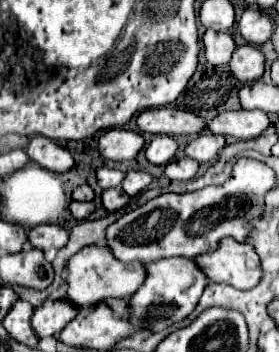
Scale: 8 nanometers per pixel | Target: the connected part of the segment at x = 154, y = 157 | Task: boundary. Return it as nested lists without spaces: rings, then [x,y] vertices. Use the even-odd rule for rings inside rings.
[[[158,135],[158,137],[152,139],[152,143],[148,145],[146,157],[148,157],[150,163],[164,165],[164,163],[168,163],[170,159],[174,159],[176,149],[178,149],[178,143],[176,143],[174,137],[170,137],[170,135]]]

